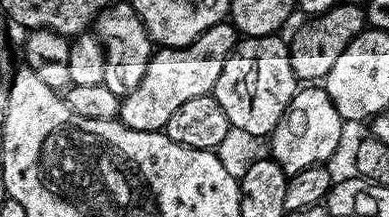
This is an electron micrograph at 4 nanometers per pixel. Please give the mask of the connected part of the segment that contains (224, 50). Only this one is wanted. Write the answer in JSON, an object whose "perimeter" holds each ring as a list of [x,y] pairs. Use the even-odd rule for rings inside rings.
{"perimeter":[[[224,21],[201,33],[201,37],[193,40],[188,47],[165,47],[156,50],[149,61],[149,69],[145,69],[145,77],[141,77],[141,85],[137,85],[133,93],[122,96],[119,122],[129,129],[163,131],[169,117],[173,117],[174,111],[180,105],[185,105],[185,101],[214,92],[217,77],[221,77],[221,68],[225,66],[236,42],[234,23]]]}

